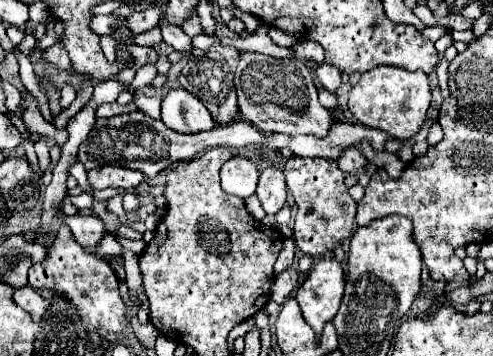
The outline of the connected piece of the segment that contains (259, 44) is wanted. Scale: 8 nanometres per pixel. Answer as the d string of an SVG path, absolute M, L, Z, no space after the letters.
M261 24L257 28L257 32L251 34L249 38L225 38L223 44L229 44L229 46L237 48L239 54L257 52L257 54L265 54L265 56L273 56L273 58L291 58L293 56L291 50L273 44L271 38L267 36L267 32L269 32L267 24Z

